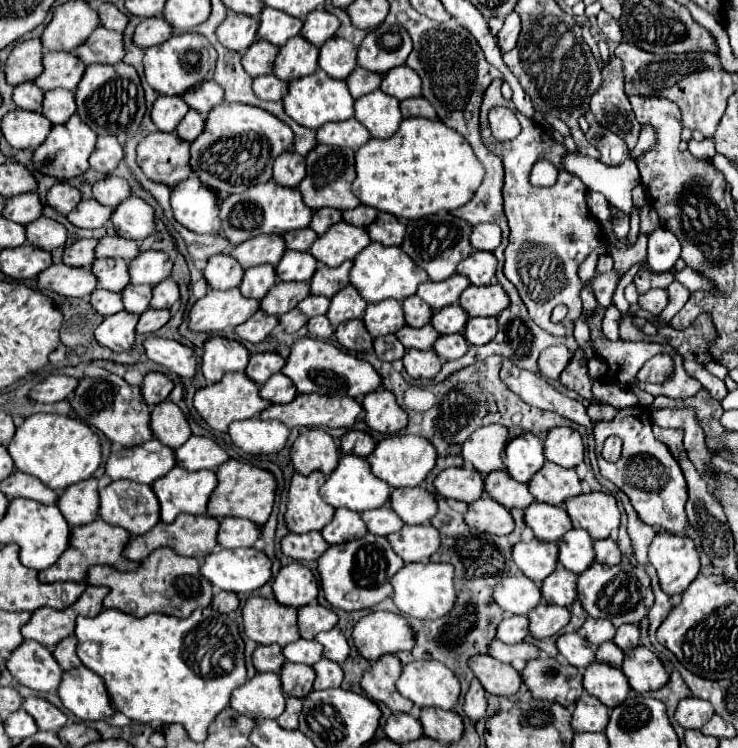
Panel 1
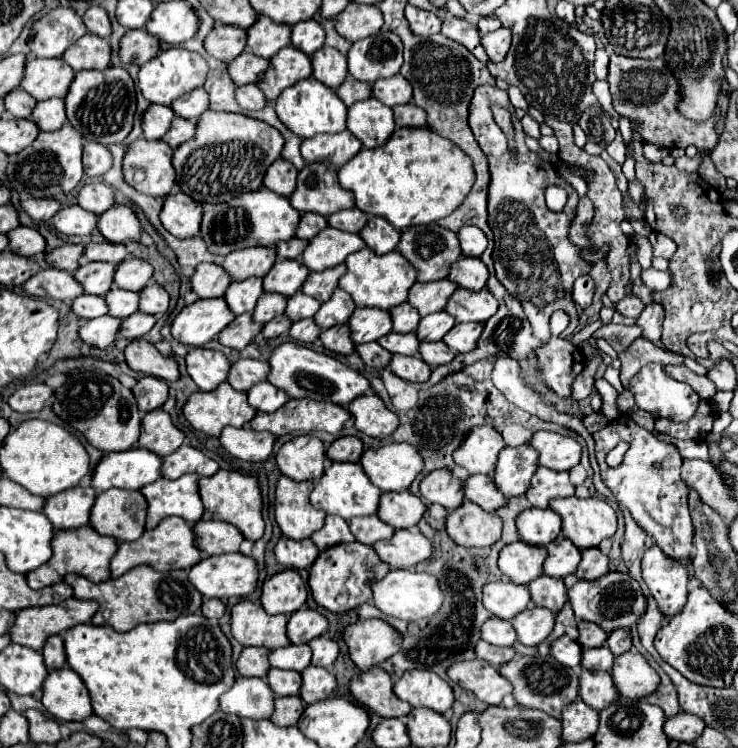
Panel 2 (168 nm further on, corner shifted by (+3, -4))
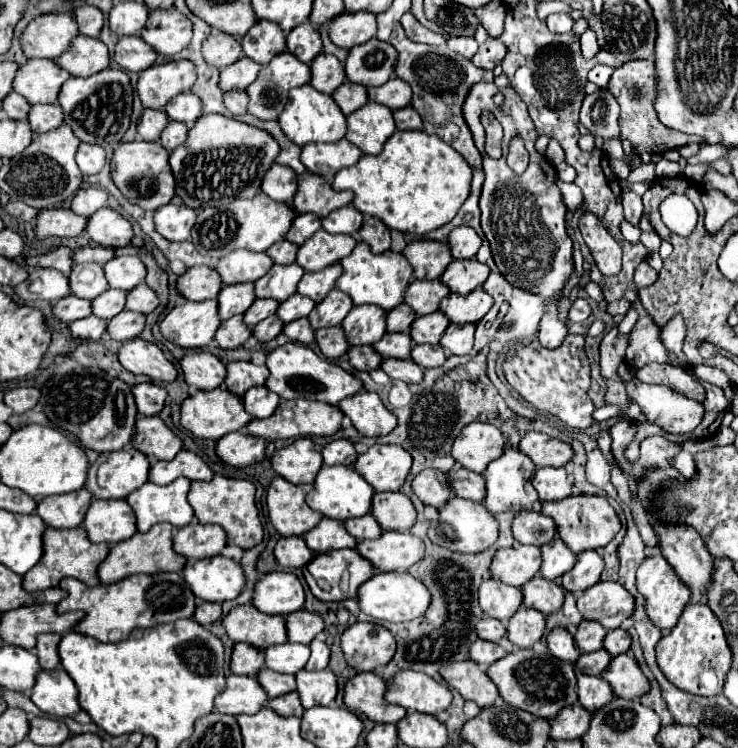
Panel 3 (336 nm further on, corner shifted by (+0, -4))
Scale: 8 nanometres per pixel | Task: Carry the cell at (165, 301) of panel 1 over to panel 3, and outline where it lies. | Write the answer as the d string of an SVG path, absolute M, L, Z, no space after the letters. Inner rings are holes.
M142 282L134 290L128 290L126 294L126 310L130 308L156 308L158 298L156 294Z

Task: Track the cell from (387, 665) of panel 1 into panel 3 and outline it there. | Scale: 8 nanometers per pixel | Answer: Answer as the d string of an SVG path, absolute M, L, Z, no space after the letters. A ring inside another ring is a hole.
M362 672L346 682L344 704L354 712L362 712L376 724L396 724L406 716L406 710L402 706L388 704L384 700L384 692L386 682L380 676L374 672Z

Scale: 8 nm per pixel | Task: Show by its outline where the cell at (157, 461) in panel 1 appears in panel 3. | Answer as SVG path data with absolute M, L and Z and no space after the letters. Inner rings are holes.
M134 448L110 452L94 462L94 470L90 472L92 478L88 478L84 486L98 500L126 498L146 484L148 468L148 458Z

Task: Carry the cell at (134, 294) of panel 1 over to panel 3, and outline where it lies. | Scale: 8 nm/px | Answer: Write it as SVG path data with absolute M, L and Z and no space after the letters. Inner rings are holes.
M108 288L98 298L92 300L92 314L98 318L104 318L104 320L110 320L112 316L116 316L118 312L124 310L124 302L126 302L124 290Z

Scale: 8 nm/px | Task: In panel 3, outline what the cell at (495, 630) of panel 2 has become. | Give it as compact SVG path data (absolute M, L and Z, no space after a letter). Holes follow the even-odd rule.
M482 618L476 626L476 632L482 640L490 640L490 642L498 642L504 634L506 634L506 626L500 620L494 618Z

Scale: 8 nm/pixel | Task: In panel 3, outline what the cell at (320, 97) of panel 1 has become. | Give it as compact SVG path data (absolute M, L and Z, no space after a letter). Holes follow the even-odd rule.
M308 84L290 90L288 102L282 114L278 116L278 122L282 126L282 132L298 146L304 146L310 142L336 142L336 140L342 140L346 134L346 116L334 104L332 96L318 92Z

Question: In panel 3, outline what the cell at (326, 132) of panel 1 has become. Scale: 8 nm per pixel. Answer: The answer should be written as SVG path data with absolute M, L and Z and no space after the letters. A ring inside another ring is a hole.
M342 138L332 144L306 144L302 148L300 160L308 172L320 174L328 182L332 182L338 170L354 166L360 160L360 156L362 152L358 150L358 146Z

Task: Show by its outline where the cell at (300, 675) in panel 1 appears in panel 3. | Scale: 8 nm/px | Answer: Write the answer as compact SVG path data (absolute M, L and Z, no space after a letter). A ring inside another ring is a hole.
M262 668L256 676L256 680L264 686L268 698L276 698L282 694L288 694L292 690L296 690L296 680L292 674L280 674L268 668Z

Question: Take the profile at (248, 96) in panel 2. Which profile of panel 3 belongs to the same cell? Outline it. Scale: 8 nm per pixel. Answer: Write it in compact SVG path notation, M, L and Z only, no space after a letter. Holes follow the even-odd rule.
M234 90L234 92L226 92L224 94L224 106L228 108L228 112L232 116L240 116L246 114L246 106L248 106L248 94L242 90Z

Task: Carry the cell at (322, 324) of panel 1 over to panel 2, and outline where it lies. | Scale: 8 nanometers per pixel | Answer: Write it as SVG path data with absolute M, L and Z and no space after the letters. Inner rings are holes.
M305 318L305 320L299 320L299 322L293 322L291 330L289 330L289 336L301 344L311 344L319 338L321 334L321 328L315 324L313 318Z

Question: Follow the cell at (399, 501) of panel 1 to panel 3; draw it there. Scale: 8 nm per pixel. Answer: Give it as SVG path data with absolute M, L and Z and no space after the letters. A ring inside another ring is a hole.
M378 492L372 498L370 514L382 530L408 532L416 522L416 510L402 492Z

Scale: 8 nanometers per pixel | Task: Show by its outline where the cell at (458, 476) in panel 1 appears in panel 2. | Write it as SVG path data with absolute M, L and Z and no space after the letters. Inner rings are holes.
M435 470L421 482L421 498L429 504L441 504L455 510L463 504L463 480L455 478L449 470Z

